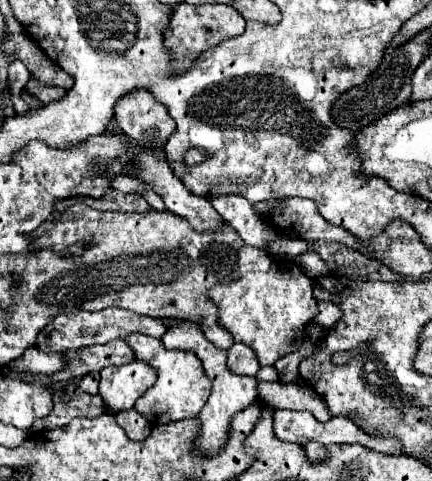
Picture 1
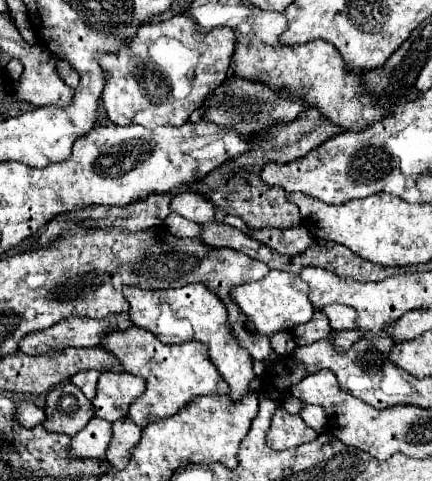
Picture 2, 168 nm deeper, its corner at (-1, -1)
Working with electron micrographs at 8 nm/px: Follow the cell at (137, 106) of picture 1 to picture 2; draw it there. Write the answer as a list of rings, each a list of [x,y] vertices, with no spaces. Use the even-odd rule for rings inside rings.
[[[183,11],[171,19],[159,23],[145,23],[129,47],[121,49],[117,55],[101,55],[99,63],[107,71],[107,85],[103,89],[103,105],[109,119],[115,125],[143,125],[147,129],[159,125],[183,125],[189,121],[191,113],[199,109],[203,97],[207,97],[223,77],[229,73],[235,47],[235,29],[215,27],[209,33],[201,33],[199,25]]]

